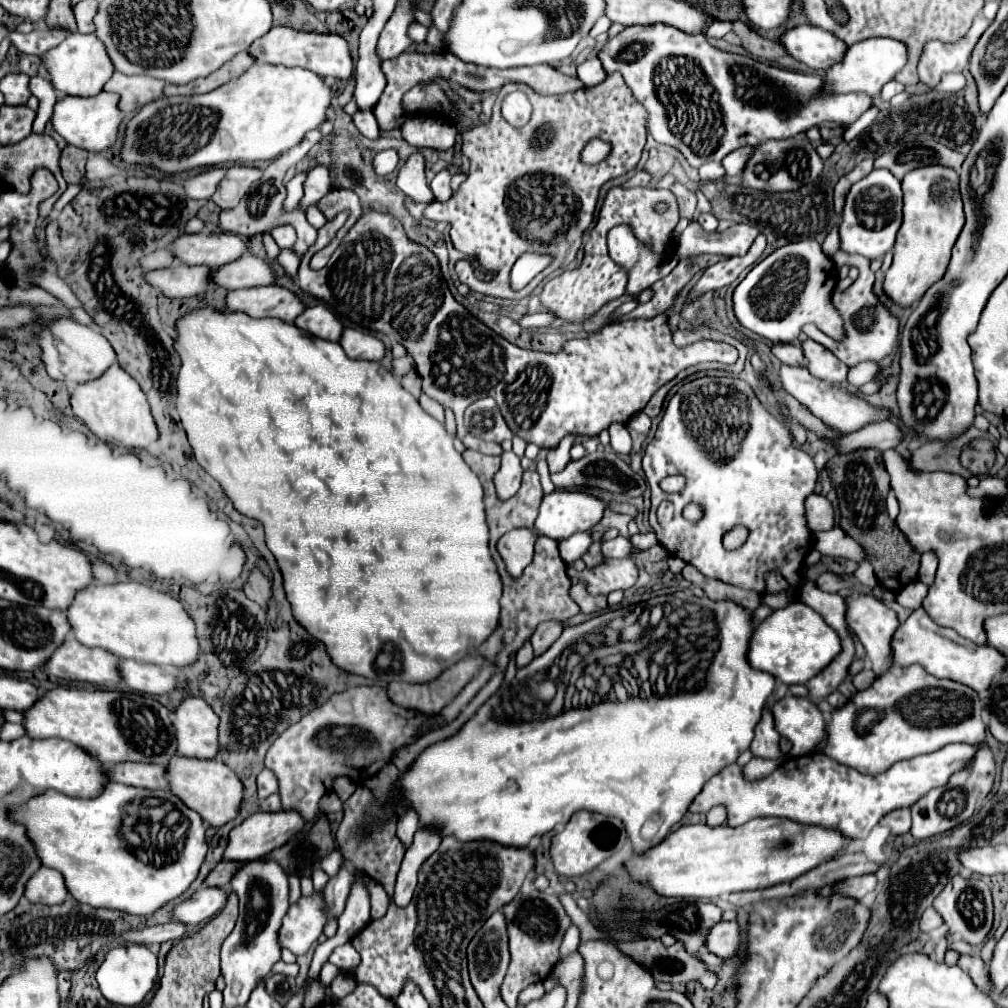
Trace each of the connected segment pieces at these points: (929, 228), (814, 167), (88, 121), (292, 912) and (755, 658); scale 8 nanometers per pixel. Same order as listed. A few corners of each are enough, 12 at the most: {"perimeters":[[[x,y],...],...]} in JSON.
{"perimeters":[[[959,175],[903,179],[883,291],[911,307],[943,279],[965,225]],[[807,139],[761,141],[741,185],[791,191],[821,173]],[[119,95],[63,97],[51,123],[69,143],[107,151],[125,115]],[[321,893],[301,897],[283,917],[277,941],[295,957],[321,935]],[[801,601],[755,627],[747,659],[785,685],[807,683],[841,635]]]}

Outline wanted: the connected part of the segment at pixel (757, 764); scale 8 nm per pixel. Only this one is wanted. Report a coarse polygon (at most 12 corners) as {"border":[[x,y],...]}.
{"border":[[751,759],[743,767],[747,781],[763,779],[779,763],[769,759]]}

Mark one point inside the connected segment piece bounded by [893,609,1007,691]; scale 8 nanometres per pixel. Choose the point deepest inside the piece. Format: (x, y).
(943, 653)

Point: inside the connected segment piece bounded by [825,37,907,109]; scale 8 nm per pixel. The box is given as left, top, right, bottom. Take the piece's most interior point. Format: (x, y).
(868, 65)

